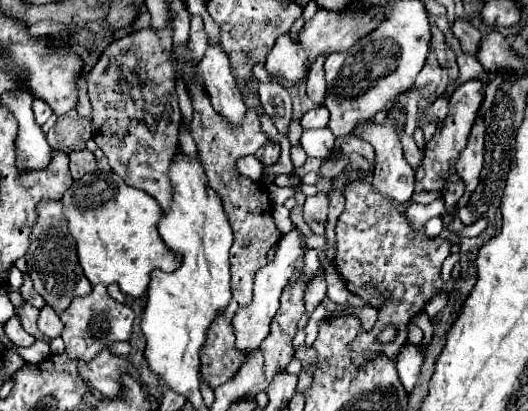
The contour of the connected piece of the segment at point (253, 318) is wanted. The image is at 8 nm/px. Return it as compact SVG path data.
M293 228L289 234L283 234L283 236L281 236L281 242L277 244L275 260L269 262L267 266L263 266L261 270L257 270L251 306L239 310L239 312L235 314L235 318L233 318L233 328L235 328L237 350L239 350L239 352L243 352L243 354L255 352L255 350L261 346L261 342L269 336L271 320L275 318L275 314L277 314L277 310L279 310L281 292L283 292L285 286L289 284L289 280L295 276L295 270L297 270L297 268L303 268L303 248L305 248L305 238L299 234L297 228Z

